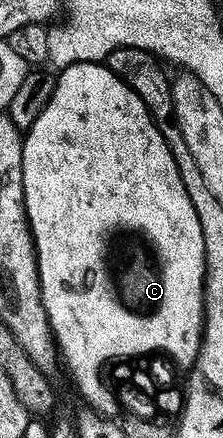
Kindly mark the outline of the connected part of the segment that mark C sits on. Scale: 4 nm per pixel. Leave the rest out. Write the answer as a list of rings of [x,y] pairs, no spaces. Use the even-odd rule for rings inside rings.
[[[105,62],[77,63],[71,67],[63,67],[57,72],[55,89],[47,107],[43,109],[22,140],[24,149],[24,197],[26,198],[26,216],[30,222],[30,236],[34,239],[34,256],[38,258],[38,276],[42,290],[42,304],[48,313],[50,328],[54,330],[54,342],[58,344],[64,367],[70,370],[72,378],[78,382],[82,395],[93,410],[102,413],[105,407],[115,406],[112,393],[103,385],[101,379],[102,363],[111,353],[142,351],[152,347],[169,348],[177,354],[183,368],[194,366],[194,358],[202,346],[202,290],[206,276],[206,258],[204,257],[204,233],[200,233],[200,217],[196,217],[196,209],[192,209],[192,201],[188,201],[188,189],[184,189],[184,181],[180,181],[180,169],[176,169],[176,161],[172,157],[172,149],[164,141],[160,129],[148,113],[144,101],[122,80],[117,73],[110,70]],[[110,147],[110,203],[102,203],[98,194],[102,187],[94,183],[94,155]]]

